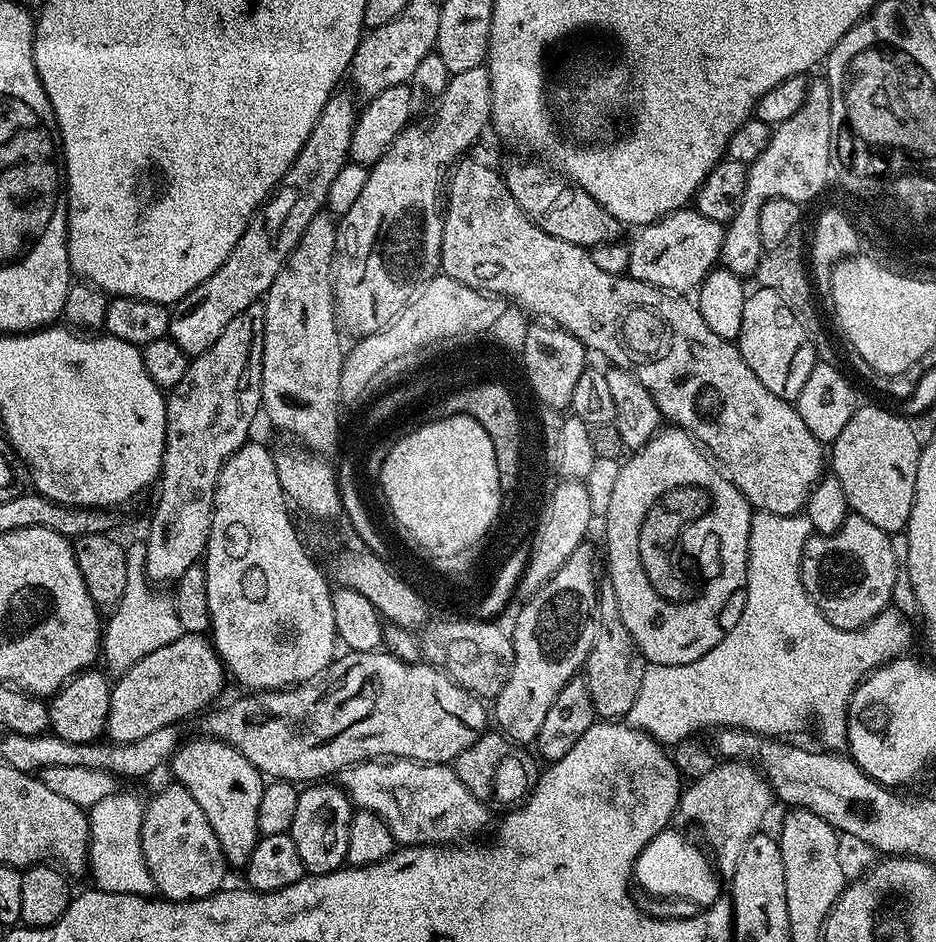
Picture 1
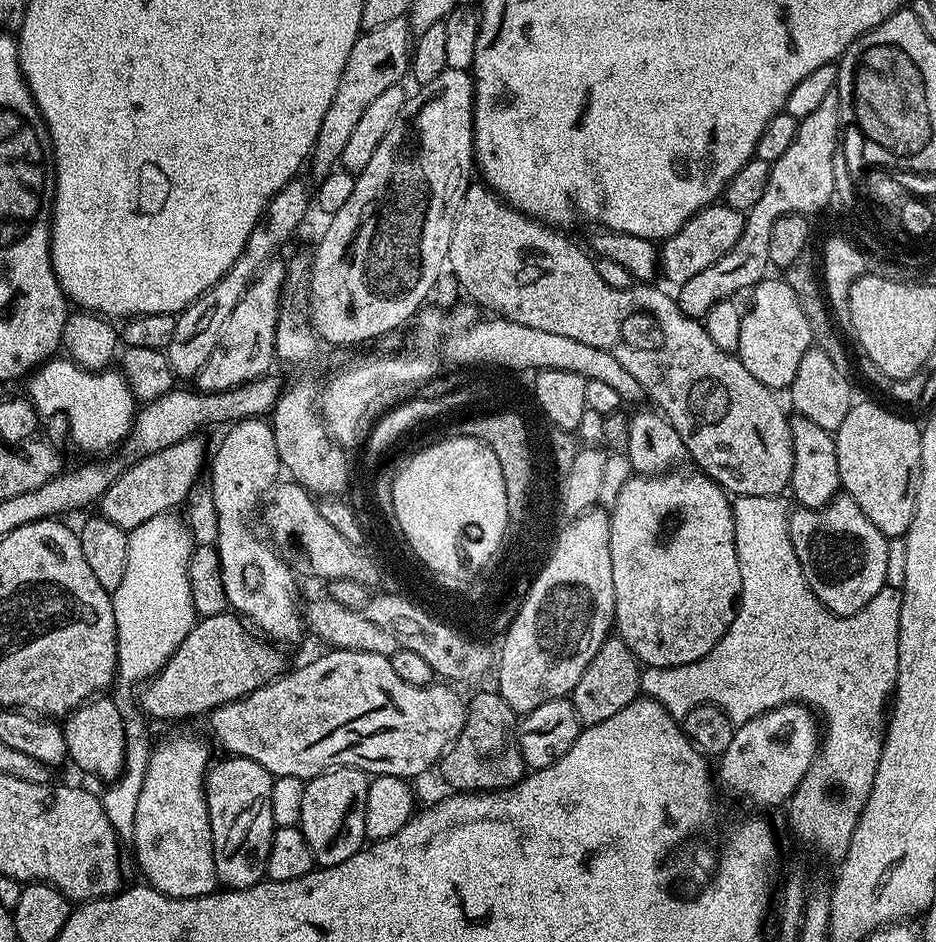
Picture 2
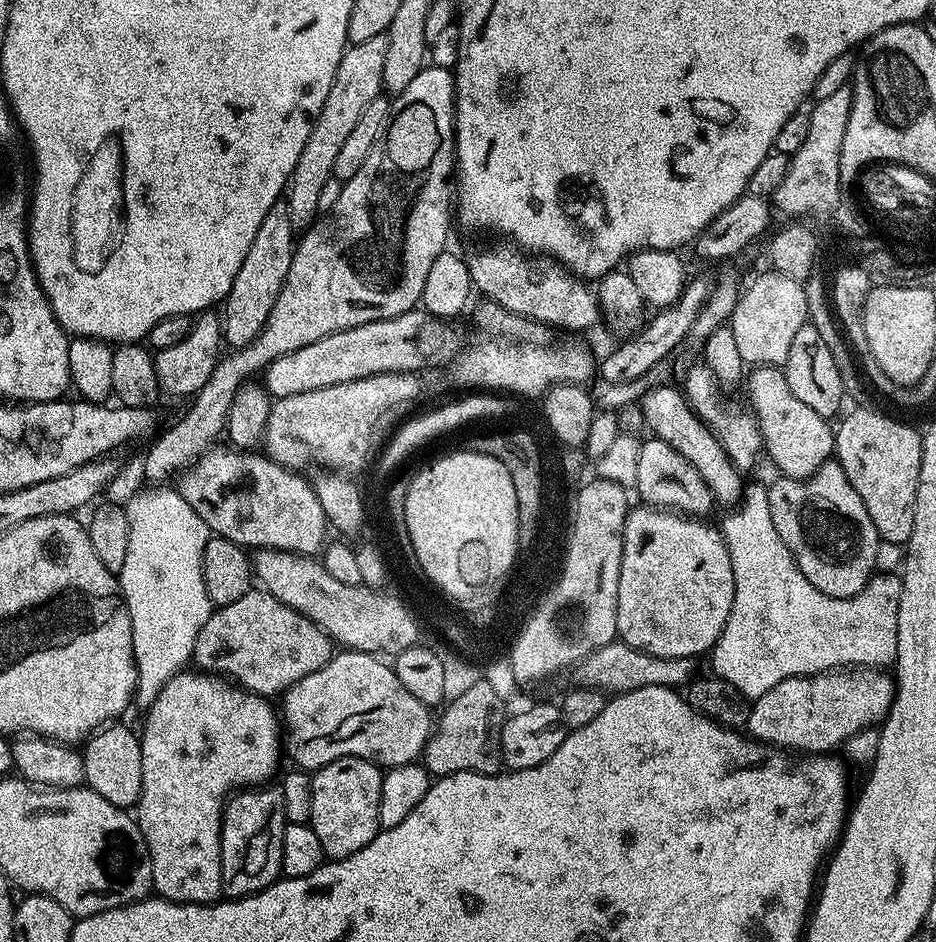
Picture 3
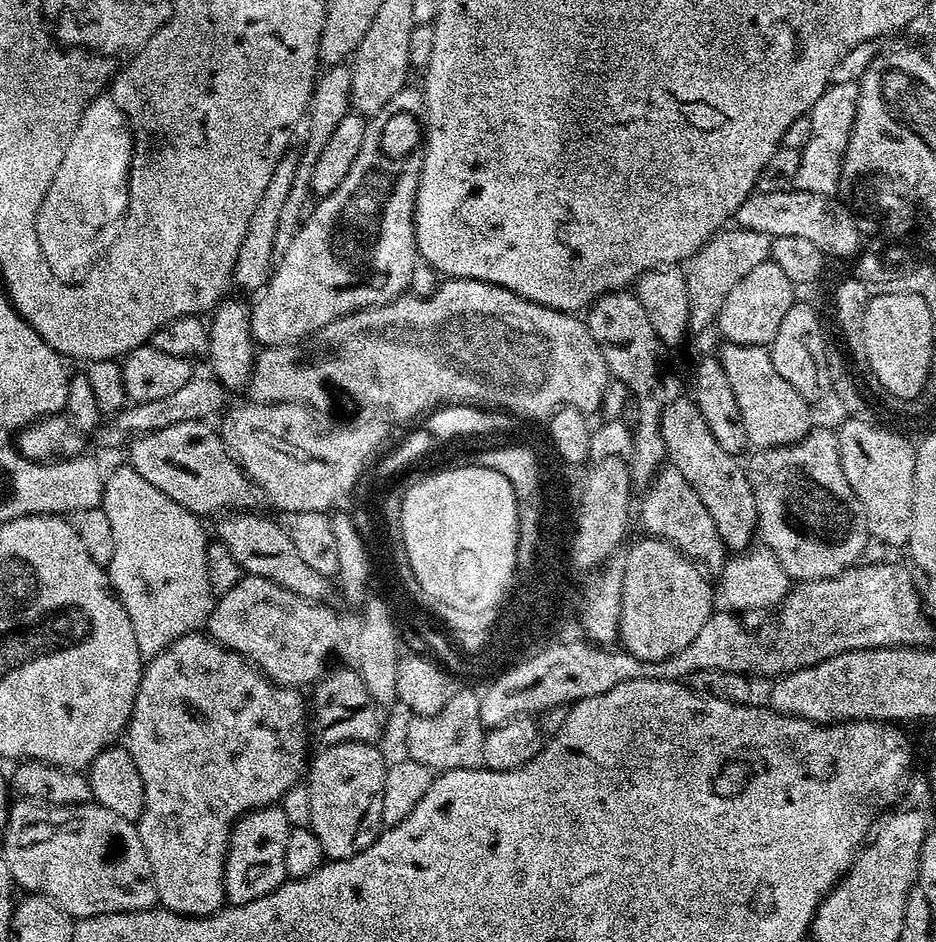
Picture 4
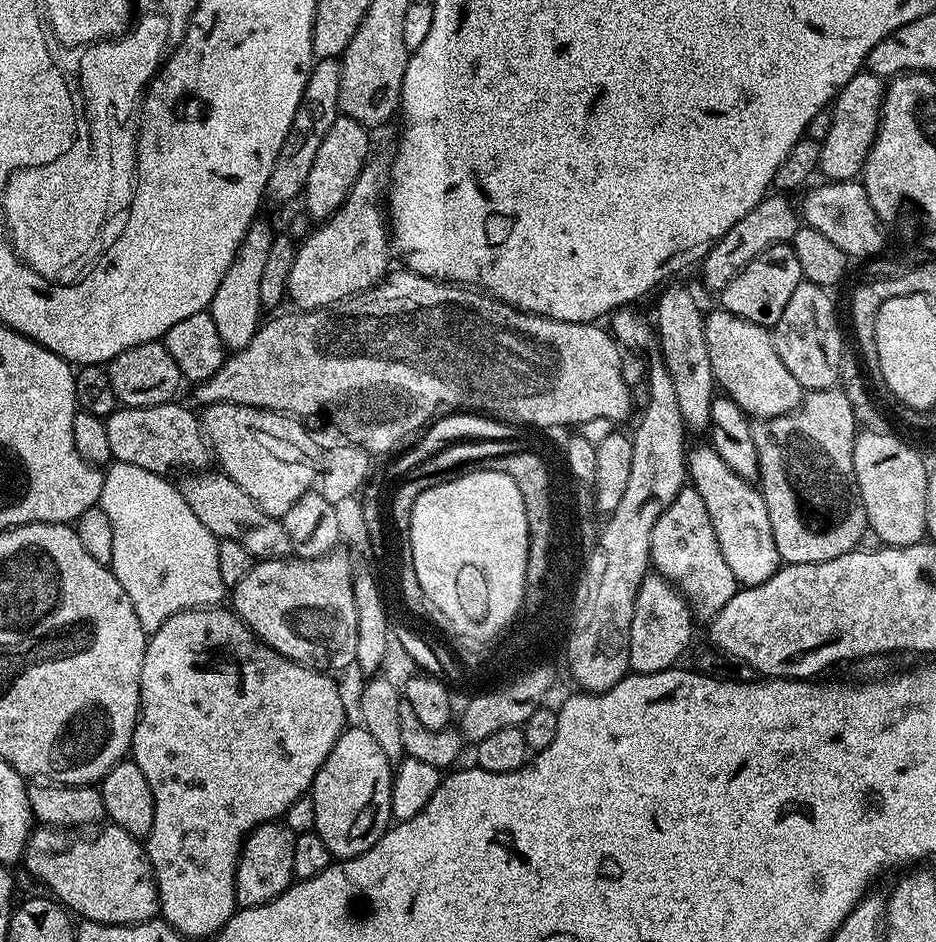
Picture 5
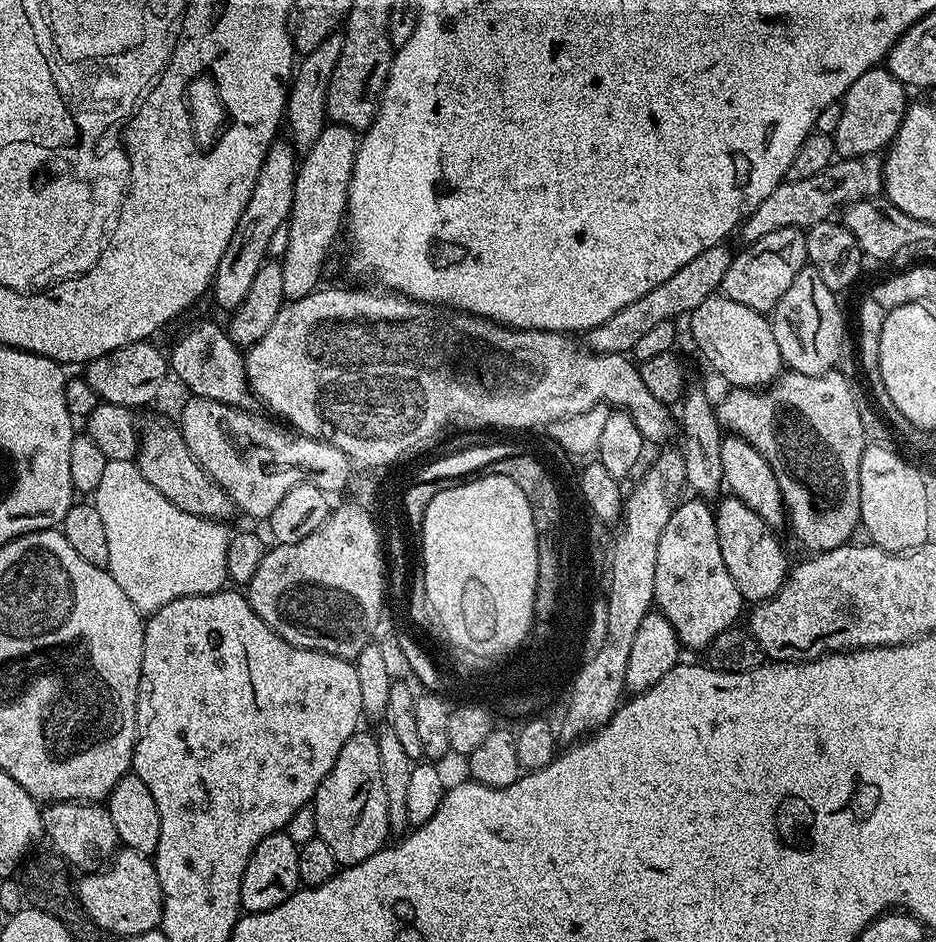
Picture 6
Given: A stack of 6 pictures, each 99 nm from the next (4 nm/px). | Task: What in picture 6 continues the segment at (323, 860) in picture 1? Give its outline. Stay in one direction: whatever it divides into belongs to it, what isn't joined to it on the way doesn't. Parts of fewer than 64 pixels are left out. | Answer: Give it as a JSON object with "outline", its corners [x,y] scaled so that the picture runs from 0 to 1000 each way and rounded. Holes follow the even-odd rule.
{"outline":[[[382,775],[361,796],[361,805],[340,834],[335,857],[340,868],[339,889],[357,902],[360,918],[381,917],[411,899],[417,887],[412,838],[408,834],[408,809],[404,809],[404,788],[395,776]]]}

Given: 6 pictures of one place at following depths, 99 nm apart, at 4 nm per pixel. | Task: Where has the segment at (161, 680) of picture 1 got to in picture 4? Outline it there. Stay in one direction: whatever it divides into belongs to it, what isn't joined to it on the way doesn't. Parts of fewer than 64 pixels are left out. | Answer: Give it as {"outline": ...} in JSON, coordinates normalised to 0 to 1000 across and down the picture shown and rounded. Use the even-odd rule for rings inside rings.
{"outline":[[[264,609],[257,610],[254,622],[246,622],[246,626],[234,630],[233,636],[228,640],[226,651],[222,653],[220,659],[221,674],[238,686],[238,688],[245,688],[250,690],[255,696],[261,696],[265,701],[268,701],[279,713],[282,714],[286,721],[292,722],[294,726],[301,726],[304,730],[321,730],[330,726],[330,728],[337,727],[339,724],[346,721],[351,713],[356,712],[364,704],[363,695],[368,692],[368,687],[372,684],[372,671],[368,668],[368,658],[358,650],[357,646],[350,642],[350,639],[339,639],[335,637],[328,637],[326,633],[319,633],[314,626],[308,626],[297,618],[290,616],[288,614],[282,614],[280,611],[267,611]]]}

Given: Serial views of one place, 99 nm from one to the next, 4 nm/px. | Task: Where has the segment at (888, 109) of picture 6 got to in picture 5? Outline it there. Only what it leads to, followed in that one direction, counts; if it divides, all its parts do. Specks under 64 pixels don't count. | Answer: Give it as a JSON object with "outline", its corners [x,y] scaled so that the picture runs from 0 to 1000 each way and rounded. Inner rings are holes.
{"outline":[[[920,74],[894,100],[887,115],[887,140],[876,153],[875,182],[881,183],[886,192],[908,191],[920,186],[922,172],[927,167],[932,152],[936,150],[936,139],[940,136],[940,116],[944,114],[946,97],[947,89],[941,82]]]}

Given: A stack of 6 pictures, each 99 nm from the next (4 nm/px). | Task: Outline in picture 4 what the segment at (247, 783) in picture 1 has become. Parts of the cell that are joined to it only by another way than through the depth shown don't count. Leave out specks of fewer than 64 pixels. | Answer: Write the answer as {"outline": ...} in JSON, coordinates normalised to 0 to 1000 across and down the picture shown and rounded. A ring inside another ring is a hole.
{"outline":[[[298,856],[276,858],[264,862],[252,872],[244,891],[244,906],[239,908],[239,953],[245,961],[271,958],[299,942],[306,933],[306,890],[312,884],[312,876],[306,873],[306,864]]]}

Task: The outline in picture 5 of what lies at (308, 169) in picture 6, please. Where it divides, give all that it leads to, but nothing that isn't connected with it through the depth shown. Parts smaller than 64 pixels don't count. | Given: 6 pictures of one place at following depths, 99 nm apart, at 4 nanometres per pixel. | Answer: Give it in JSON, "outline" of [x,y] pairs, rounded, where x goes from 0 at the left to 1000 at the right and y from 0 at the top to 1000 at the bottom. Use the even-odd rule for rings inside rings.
{"outline":[[[362,122],[344,146],[344,155],[335,167],[335,176],[331,176],[331,189],[327,189],[327,197],[323,205],[324,224],[329,225],[332,232],[345,236],[355,229],[365,219],[365,214],[374,206],[378,193],[385,187],[385,182],[395,169],[393,162],[394,137],[373,123]]]}

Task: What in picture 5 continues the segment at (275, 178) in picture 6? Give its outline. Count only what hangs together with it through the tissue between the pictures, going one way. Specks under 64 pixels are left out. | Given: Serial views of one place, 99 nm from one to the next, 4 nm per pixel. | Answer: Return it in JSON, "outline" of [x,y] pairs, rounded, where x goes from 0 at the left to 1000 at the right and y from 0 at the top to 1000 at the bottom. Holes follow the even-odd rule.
{"outline":[[[281,231],[270,234],[250,270],[250,278],[246,278],[237,299],[233,299],[233,308],[229,308],[224,330],[229,338],[229,346],[233,346],[233,359],[237,359],[240,370],[261,369],[267,363],[267,359],[271,359],[275,348],[280,343],[280,291],[283,290],[292,252],[293,244]]]}

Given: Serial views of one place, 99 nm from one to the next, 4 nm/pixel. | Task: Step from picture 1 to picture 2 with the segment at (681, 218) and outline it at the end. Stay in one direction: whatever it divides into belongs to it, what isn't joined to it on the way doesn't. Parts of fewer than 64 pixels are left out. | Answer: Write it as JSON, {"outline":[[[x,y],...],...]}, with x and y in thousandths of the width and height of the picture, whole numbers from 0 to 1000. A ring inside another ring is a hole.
{"outline":[[[772,214],[759,217],[744,225],[720,249],[708,256],[704,264],[704,288],[719,304],[732,301],[741,291],[754,287],[754,282],[763,282],[771,270],[776,270],[788,257],[795,243],[796,226],[784,223]]]}

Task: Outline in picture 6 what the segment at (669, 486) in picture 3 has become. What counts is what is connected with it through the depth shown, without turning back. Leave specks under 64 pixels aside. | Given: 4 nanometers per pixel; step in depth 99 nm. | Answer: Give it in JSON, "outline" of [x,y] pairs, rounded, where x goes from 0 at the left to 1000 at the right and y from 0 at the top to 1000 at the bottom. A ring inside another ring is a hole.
{"outline":[[[752,529],[728,530],[712,554],[712,563],[707,563],[707,571],[703,571],[703,597],[699,601],[699,641],[706,652],[720,665],[722,676],[732,689],[755,689],[767,673],[781,668],[791,654],[791,644],[797,641],[791,632],[788,622],[784,622],[784,614],[780,614],[780,605],[776,605],[776,597],[771,597],[771,584],[767,581],[767,563],[765,562],[765,545]]]}

